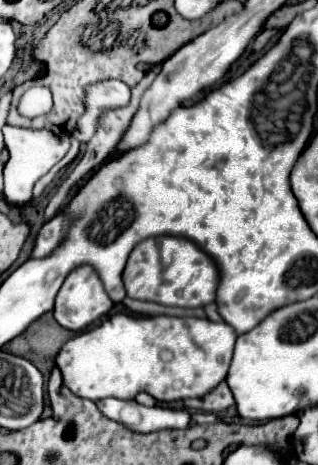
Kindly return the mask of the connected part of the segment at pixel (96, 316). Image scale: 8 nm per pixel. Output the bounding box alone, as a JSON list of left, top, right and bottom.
[55,265,113,331]

